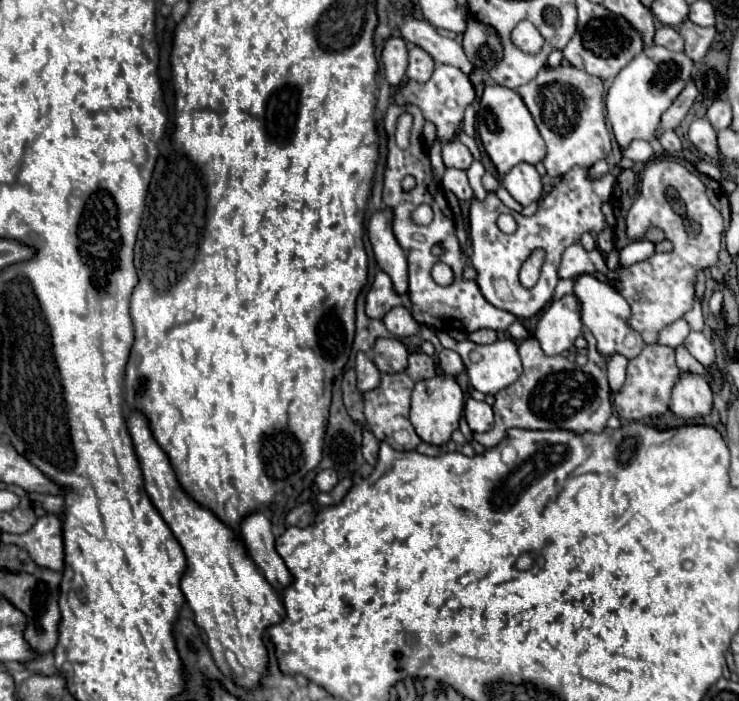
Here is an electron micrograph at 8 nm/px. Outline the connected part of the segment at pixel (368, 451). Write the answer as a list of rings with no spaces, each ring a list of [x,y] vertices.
[[[364,429],[362,453],[364,453],[364,459],[366,459],[370,465],[374,465],[374,463],[376,463],[376,459],[378,459],[378,447],[380,447],[378,439],[376,439],[368,429]]]

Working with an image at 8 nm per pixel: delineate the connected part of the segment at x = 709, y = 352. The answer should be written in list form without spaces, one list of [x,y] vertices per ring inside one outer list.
[[[690,331],[688,337],[684,339],[684,347],[690,351],[694,359],[698,359],[704,367],[710,367],[714,363],[714,343],[706,339],[704,333]]]

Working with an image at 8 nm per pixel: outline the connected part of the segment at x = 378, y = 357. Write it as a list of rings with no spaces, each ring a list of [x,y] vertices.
[[[376,339],[374,363],[382,373],[398,373],[406,367],[408,349],[400,339]]]

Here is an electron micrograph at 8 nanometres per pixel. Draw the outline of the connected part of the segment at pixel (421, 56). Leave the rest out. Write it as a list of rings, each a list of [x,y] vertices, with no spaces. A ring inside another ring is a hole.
[[[412,47],[408,51],[408,69],[406,69],[406,77],[414,79],[414,81],[428,81],[430,75],[434,71],[434,61],[432,57],[422,49],[422,47]]]

